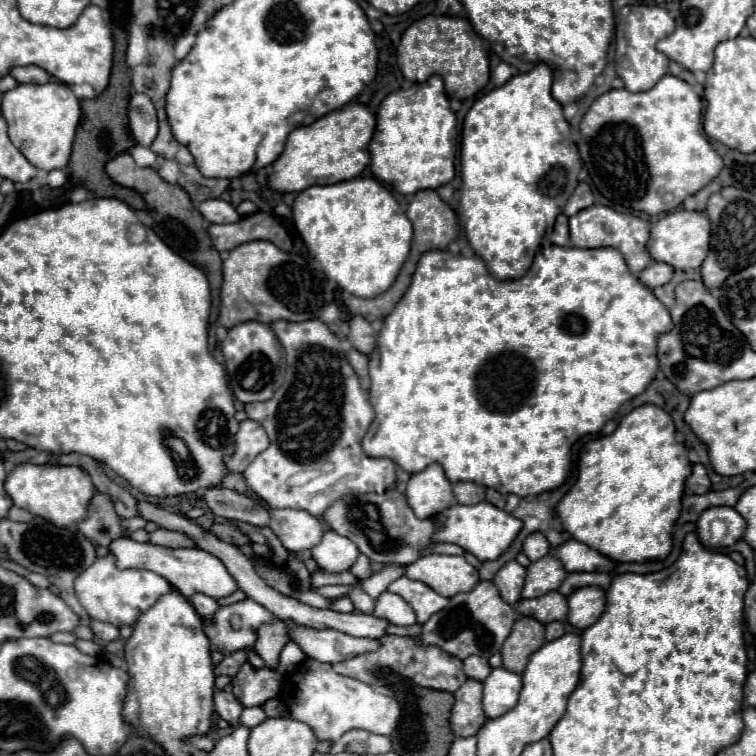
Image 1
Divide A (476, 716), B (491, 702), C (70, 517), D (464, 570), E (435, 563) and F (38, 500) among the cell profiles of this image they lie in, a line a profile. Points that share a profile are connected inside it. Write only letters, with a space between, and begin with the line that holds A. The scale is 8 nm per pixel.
A
B
C F
D E

